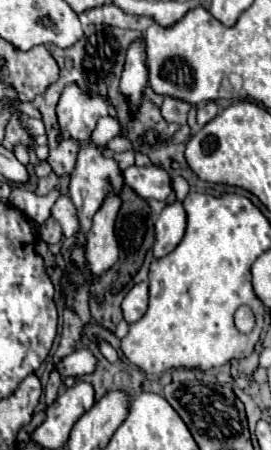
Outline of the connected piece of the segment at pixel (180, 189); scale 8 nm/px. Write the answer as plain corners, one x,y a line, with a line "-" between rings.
177,176
172,179
173,190
175,190
176,200
183,202
185,195
189,191
188,182
181,176

